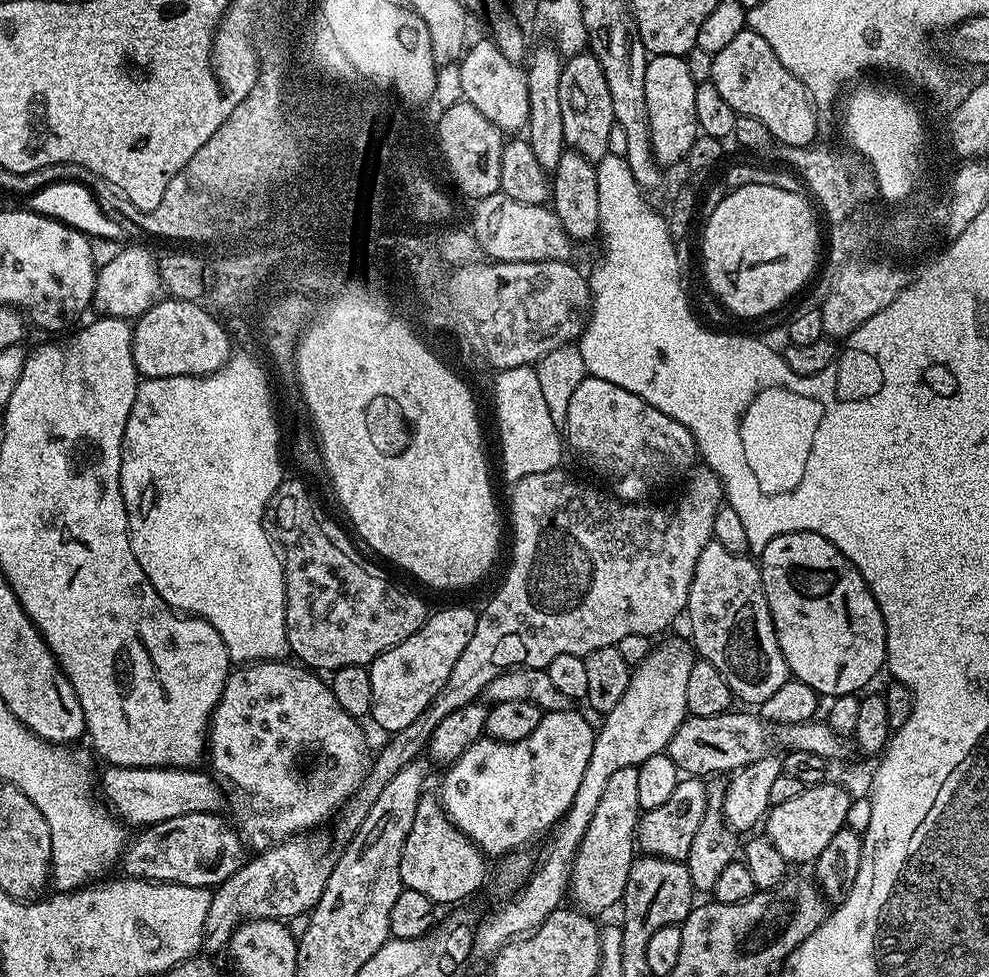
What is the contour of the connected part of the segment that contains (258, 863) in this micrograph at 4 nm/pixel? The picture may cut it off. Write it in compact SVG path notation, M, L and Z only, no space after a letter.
M315 831L313 834L301 834L298 836L290 836L288 839L281 842L281 844L274 844L270 848L259 851L253 858L245 859L243 866L241 866L234 874L230 874L230 878L226 878L226 882L216 885L210 898L210 910L206 912L206 926L202 934L202 949L209 957L219 957L219 952L222 953L227 949L228 943L232 941L233 934L236 933L237 928L244 923L245 920L278 920L287 922L294 918L295 915L302 915L304 913L311 913L312 909L316 907L318 898L322 898L322 890L326 890L326 882L332 873L332 867L336 864L337 853L332 852L332 848L327 844L328 840L323 836L323 831Z

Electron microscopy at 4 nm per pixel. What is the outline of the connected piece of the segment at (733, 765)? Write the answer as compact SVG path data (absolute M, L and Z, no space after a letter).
M736 711L709 716L685 716L678 730L674 730L674 738L670 738L666 749L667 756L675 762L681 773L692 778L716 778L724 774L720 772L737 772L739 768L750 766L750 762L758 762L758 758L773 751L773 725L760 719L755 711Z

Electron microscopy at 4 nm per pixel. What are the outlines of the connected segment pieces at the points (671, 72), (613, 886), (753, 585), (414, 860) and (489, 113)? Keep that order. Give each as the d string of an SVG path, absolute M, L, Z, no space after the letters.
M653 56L646 66L646 110L650 122L650 142L661 166L676 164L687 157L690 146L701 135L698 114L694 114L696 83L690 78L688 61L682 56Z
M638 768L618 770L606 782L602 802L586 826L586 834L572 863L572 876L567 891L571 903L585 914L604 912L624 899L626 882L630 878L630 866L637 851L636 827L640 825L642 809L638 802Z
M708 544L698 558L698 566L694 568L694 582L690 584L686 620L688 616L688 624L692 627L690 640L699 659L708 660L718 666L718 674L726 678L737 701L745 700L748 703L745 705L758 706L788 681L790 673L786 658L778 646L774 622L770 618L770 606L766 602L762 586L760 565L755 559L748 559L747 555L730 554L730 550L726 550L726 546L721 544Z
M431 794L421 796L418 810L414 810L414 826L410 826L406 846L402 846L400 873L405 888L426 894L426 898L430 898L436 906L456 904L474 895L483 886L484 863L484 853L448 821L439 799Z
M484 38L476 45L469 47L465 51L462 59L459 61L460 73L462 74L462 90L464 91L464 99L474 106L474 110L486 114L486 118L490 118L490 122L494 122L494 126L498 126L501 132L505 134L516 134L516 132L525 127L528 123L528 115L530 114L530 98L526 94L526 72L521 65L510 62L510 58L506 58L506 54L502 54L502 50L498 50L498 46L493 44L491 39Z

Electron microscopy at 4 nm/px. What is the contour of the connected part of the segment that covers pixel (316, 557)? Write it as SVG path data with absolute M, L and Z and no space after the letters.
M285 479L284 483L278 486L275 499L276 524L284 531L279 543L282 545L286 590L286 638L289 653L299 663L313 670L323 670L328 674L342 666L359 664L367 666L386 650L398 646L398 642L406 642L410 634L414 634L424 625L430 615L430 608L424 605L423 598L415 596L412 592L403 592L402 589L395 588L384 576L375 576L356 557L356 548L352 545L353 537L351 535L348 537L330 517L324 514L302 481Z

